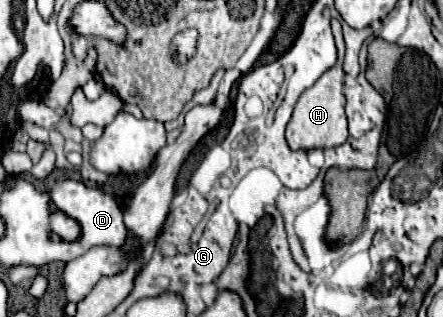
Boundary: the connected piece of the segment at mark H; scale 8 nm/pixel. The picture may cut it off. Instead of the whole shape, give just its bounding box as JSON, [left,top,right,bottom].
[287,20,347,150]

